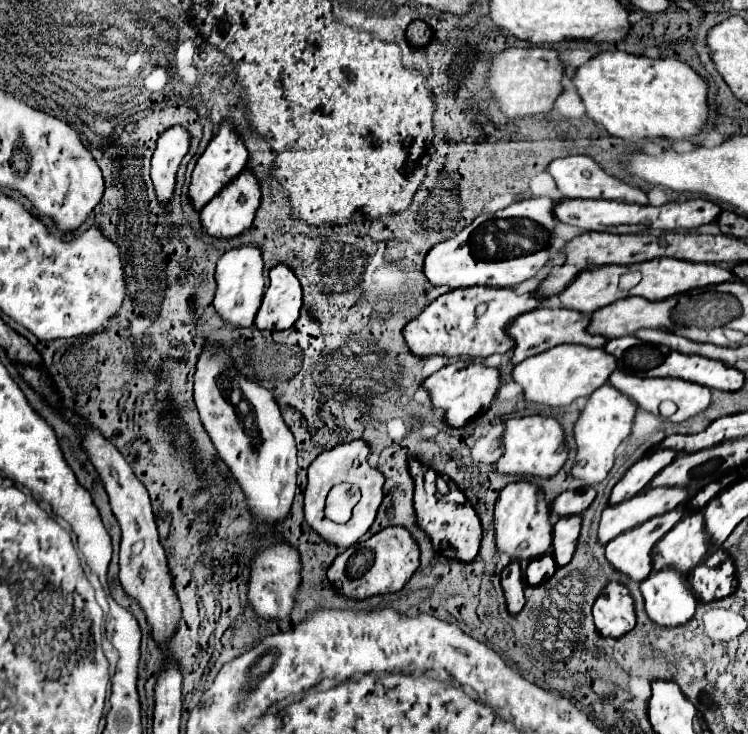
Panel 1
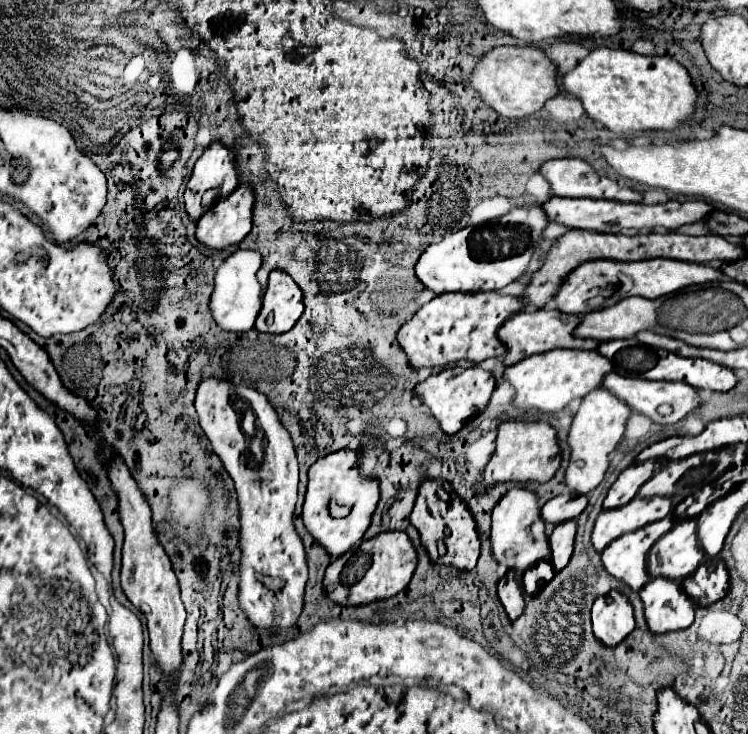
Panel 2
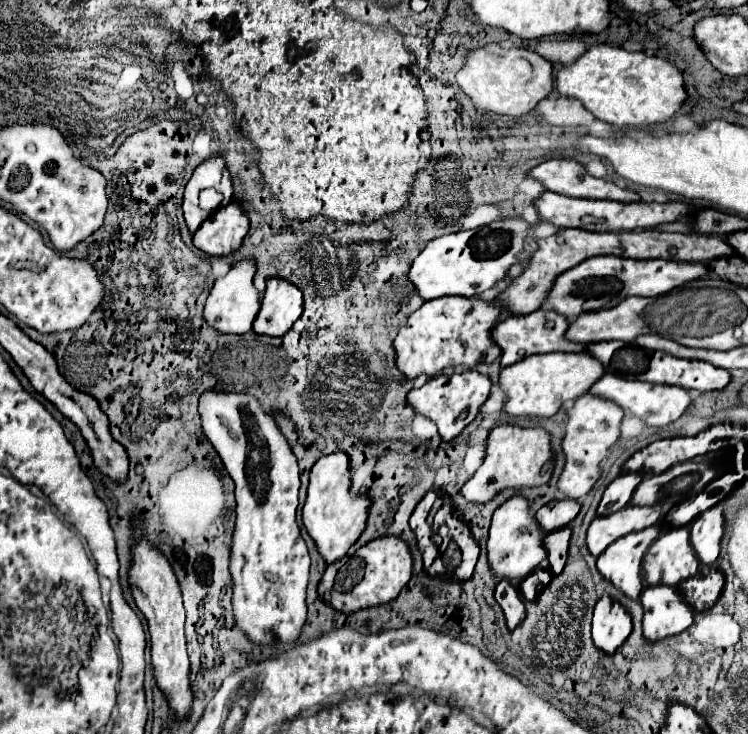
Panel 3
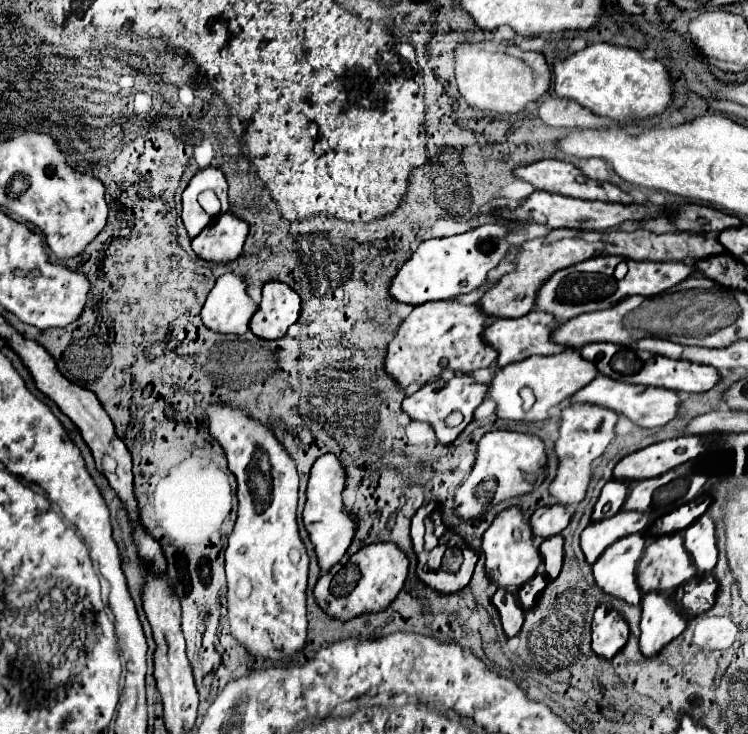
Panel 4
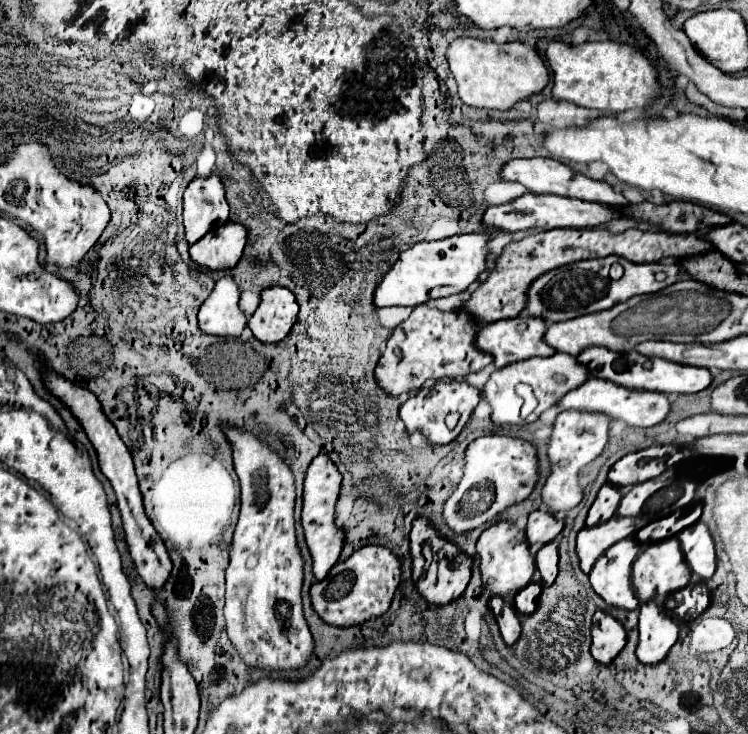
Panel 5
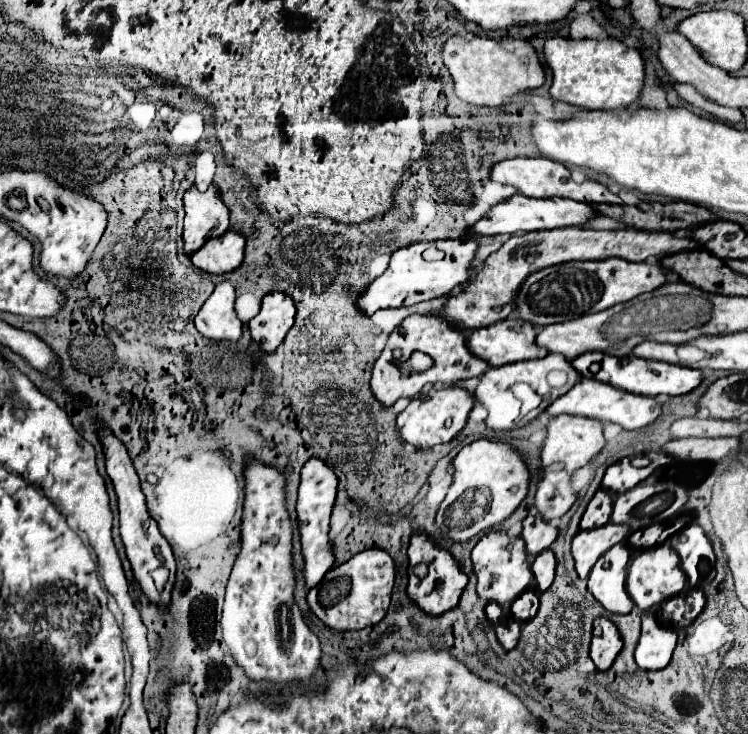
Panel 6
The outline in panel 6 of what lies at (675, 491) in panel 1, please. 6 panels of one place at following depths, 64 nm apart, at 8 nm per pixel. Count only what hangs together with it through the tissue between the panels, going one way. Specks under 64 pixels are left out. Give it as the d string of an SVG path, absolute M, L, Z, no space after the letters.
M606 524L602 528L592 528L578 532L572 540L572 556L574 568L580 580L586 580L596 560L610 550L614 544L622 542L628 536L628 528L622 524Z

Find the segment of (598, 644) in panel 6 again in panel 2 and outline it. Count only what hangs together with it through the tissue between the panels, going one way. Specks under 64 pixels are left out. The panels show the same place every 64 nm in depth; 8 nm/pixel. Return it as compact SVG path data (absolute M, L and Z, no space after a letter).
M608 592L600 596L592 606L592 630L594 636L608 648L618 646L634 630L634 614L630 602L618 594Z

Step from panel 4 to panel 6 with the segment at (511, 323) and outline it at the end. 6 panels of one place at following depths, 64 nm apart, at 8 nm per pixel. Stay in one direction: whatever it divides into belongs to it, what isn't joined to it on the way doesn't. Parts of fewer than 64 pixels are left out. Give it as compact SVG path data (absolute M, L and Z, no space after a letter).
M506 318L492 326L474 330L468 336L466 344L474 356L486 360L488 366L496 368L520 360L544 358L548 352L534 344L534 336L534 324Z

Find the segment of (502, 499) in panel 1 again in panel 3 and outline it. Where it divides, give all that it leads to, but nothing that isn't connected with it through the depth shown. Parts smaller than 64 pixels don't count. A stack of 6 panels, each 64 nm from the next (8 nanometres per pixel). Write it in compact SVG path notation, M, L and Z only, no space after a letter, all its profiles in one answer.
M514 496L494 512L492 526L488 532L486 552L488 552L488 564L490 564L492 572L500 580L508 580L508 582L518 582L518 580L522 582L546 558L546 550L544 550L542 538L540 538L540 528L536 524L534 516L530 516L526 498Z

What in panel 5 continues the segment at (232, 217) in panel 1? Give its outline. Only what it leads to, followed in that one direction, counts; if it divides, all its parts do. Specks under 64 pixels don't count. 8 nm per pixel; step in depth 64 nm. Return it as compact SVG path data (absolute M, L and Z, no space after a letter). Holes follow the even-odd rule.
M228 222L226 226L208 232L202 240L190 246L190 258L196 264L206 266L210 270L226 270L238 264L244 246L246 246L246 228ZM228 226L238 226L238 228L228 228Z

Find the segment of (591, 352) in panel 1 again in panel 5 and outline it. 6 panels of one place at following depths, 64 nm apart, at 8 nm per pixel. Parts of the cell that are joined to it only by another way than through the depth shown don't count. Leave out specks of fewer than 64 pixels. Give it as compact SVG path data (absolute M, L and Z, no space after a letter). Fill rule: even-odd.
M556 352L548 358L528 358L528 360L522 360L522 362L514 362L514 364L508 364L504 368L496 368L488 382L482 386L482 398L488 400L492 408L491 419L495 423L499 424L512 424L522 425L524 421L520 417L520 409L523 400L516 394L514 386L520 384L520 382L526 382L534 388L534 394L538 398L538 408L534 410L534 420L550 406L554 406L566 392L574 390L576 386L580 386L584 380L588 378L588 372L584 370L584 366L580 366L576 362L576 358L564 354L564 352ZM560 376L564 376L560 381Z

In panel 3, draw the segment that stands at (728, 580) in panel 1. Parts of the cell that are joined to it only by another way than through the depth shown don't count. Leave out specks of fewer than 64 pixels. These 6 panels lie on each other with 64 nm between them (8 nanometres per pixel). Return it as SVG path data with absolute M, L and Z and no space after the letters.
M712 564L712 566L702 566L696 576L684 580L678 588L684 602L688 602L690 608L694 608L694 612L702 612L714 606L722 586L724 586L724 576Z

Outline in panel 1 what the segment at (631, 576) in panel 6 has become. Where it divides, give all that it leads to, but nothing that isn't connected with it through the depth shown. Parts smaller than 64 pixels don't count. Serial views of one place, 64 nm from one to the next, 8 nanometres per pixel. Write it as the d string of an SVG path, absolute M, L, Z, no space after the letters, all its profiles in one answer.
M690 512L652 550L652 570L676 568L680 574L692 572L710 552L704 532L702 512Z

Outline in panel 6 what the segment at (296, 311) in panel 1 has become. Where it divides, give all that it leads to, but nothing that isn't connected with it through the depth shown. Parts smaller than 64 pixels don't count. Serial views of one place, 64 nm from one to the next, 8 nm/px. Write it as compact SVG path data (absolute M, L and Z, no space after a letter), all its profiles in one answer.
M282 292L268 294L262 300L262 310L248 324L252 340L258 342L266 354L274 354L276 348L286 338L294 322L294 314L296 308L286 294Z

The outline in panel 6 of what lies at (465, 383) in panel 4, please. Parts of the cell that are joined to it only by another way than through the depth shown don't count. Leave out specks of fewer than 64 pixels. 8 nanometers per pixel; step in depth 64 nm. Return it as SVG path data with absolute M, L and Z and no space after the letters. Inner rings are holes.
M454 386L454 388L430 388L428 392L422 392L418 394L416 398L412 398L412 402L408 404L408 408L398 414L396 418L396 428L398 428L398 434L402 438L402 442L408 442L416 448L422 448L422 450L428 450L436 444L444 444L444 442L450 442L464 426L466 422L466 416L468 412L472 410L474 406L474 398L470 392ZM446 420L452 420L450 428L444 426Z

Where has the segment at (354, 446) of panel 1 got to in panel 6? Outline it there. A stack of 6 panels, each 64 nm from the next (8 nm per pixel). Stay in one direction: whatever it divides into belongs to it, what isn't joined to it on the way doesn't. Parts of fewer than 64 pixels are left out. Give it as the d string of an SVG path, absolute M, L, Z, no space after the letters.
M310 458L300 472L300 488L298 488L298 502L296 502L296 518L298 518L298 528L300 528L300 546L302 546L302 556L304 556L304 586L306 590L312 590L324 574L334 566L334 556L328 544L328 524L330 524L330 514L336 498L336 486L338 478L328 468L320 458Z

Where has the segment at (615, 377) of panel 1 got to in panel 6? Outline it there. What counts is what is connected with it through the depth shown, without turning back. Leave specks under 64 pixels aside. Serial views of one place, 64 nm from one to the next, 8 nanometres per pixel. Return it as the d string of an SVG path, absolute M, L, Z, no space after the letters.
M582 378L570 392L566 392L564 396L560 396L558 400L554 400L544 412L550 416L558 416L558 414L574 414L574 416L588 416L592 420L600 420L600 422L612 422L622 426L624 430L638 430L648 426L650 422L654 422L660 414L660 402L656 398L650 396L636 396L624 390L618 390L610 384L598 382L598 380L588 380Z

